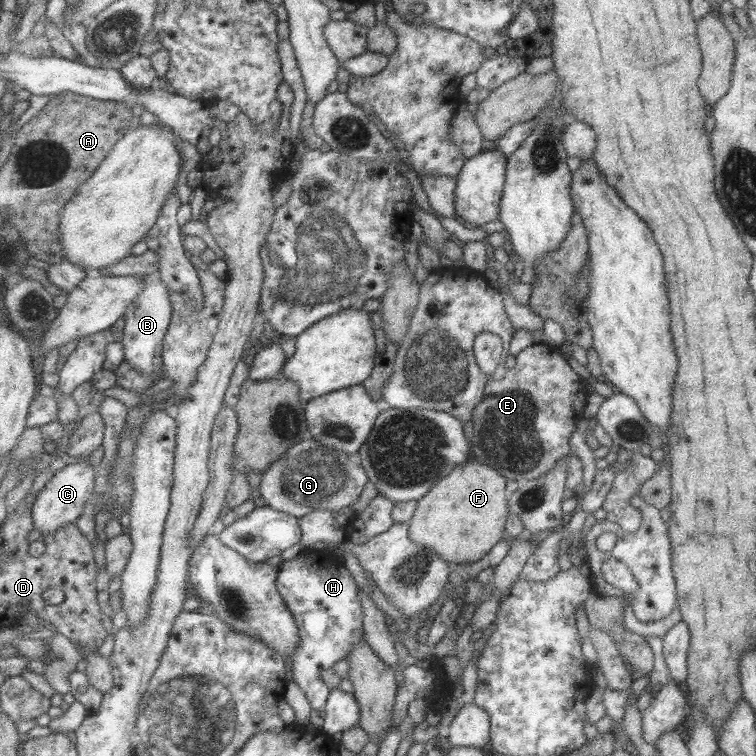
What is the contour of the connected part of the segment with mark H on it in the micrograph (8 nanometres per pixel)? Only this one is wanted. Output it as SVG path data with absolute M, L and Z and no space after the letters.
M309 548L294 559L284 560L280 566L279 589L296 615L302 635L300 646L290 660L293 680L307 692L313 708L323 713L333 688L322 678L322 673L349 658L356 646L367 640L367 608L362 589L336 554Z

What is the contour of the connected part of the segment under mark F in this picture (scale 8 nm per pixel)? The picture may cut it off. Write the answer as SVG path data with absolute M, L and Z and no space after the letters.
M478 461L454 468L444 482L439 482L432 493L419 500L410 534L416 543L427 546L448 561L456 564L476 562L505 537L509 516L507 479L491 466Z

